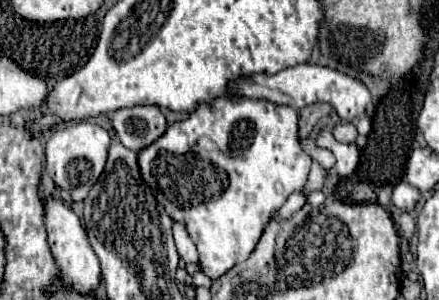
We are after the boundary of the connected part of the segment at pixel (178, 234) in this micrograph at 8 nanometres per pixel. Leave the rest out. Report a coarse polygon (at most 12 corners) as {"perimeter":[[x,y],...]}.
{"perimeter":[[173,223],[173,237],[181,259],[197,263],[195,243],[183,223]]}

